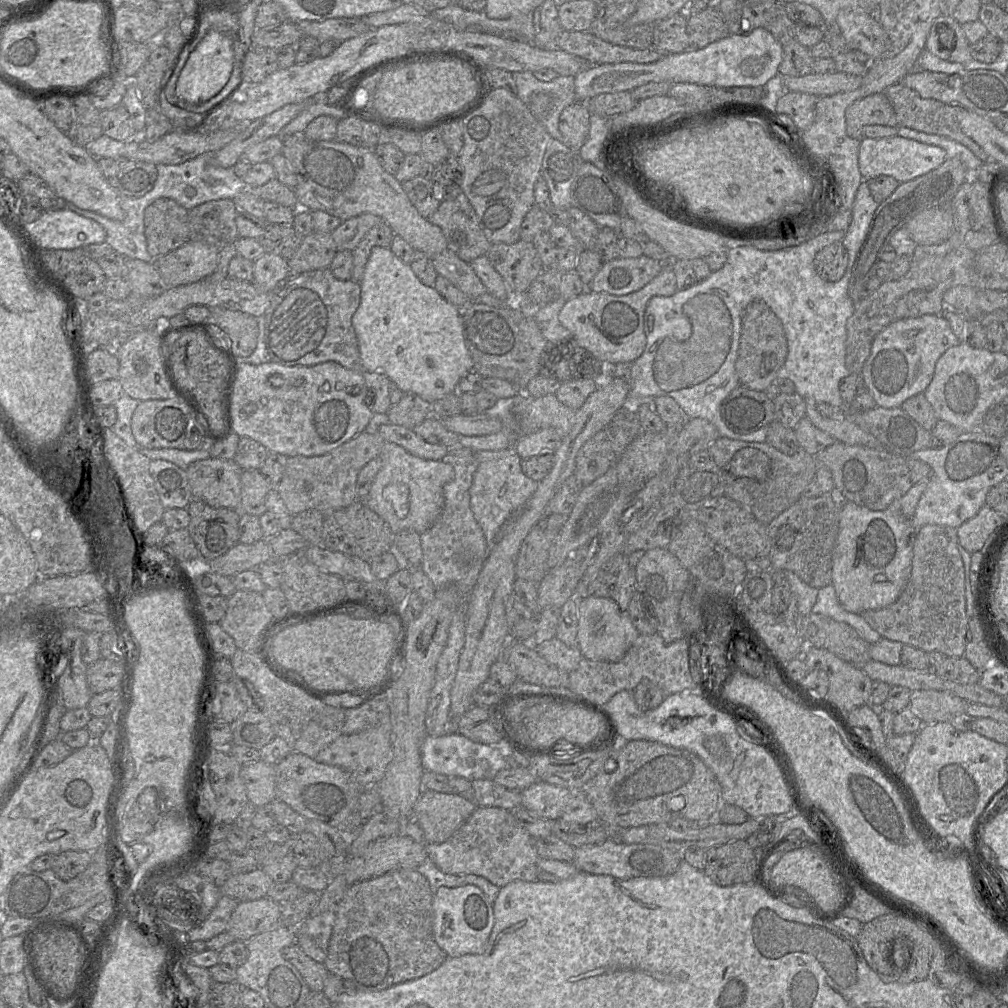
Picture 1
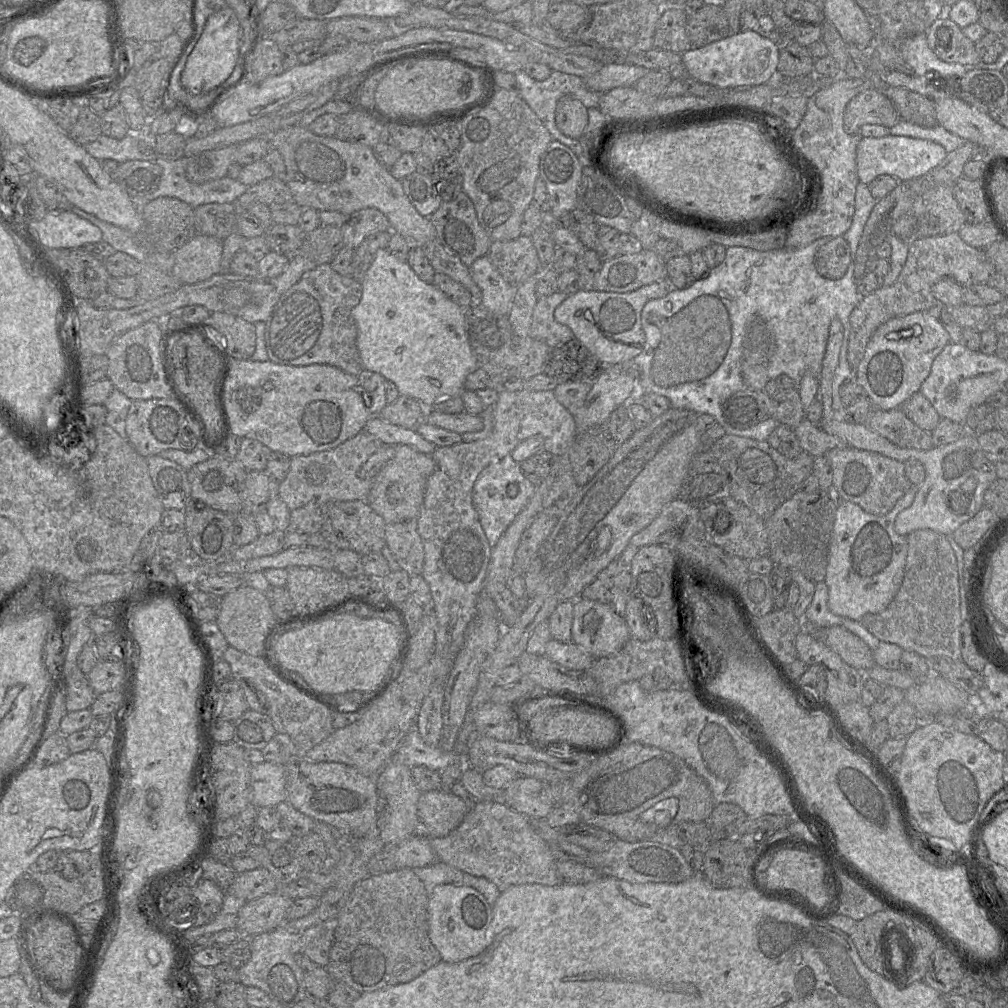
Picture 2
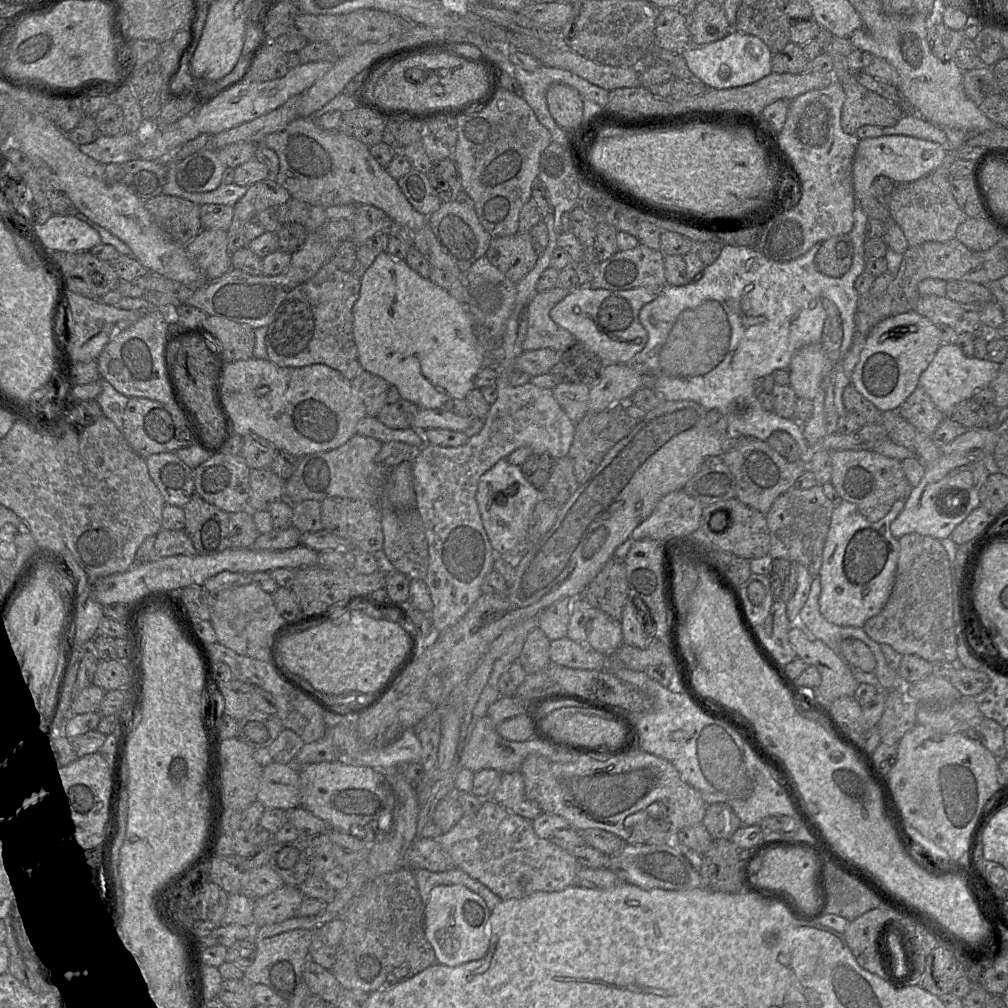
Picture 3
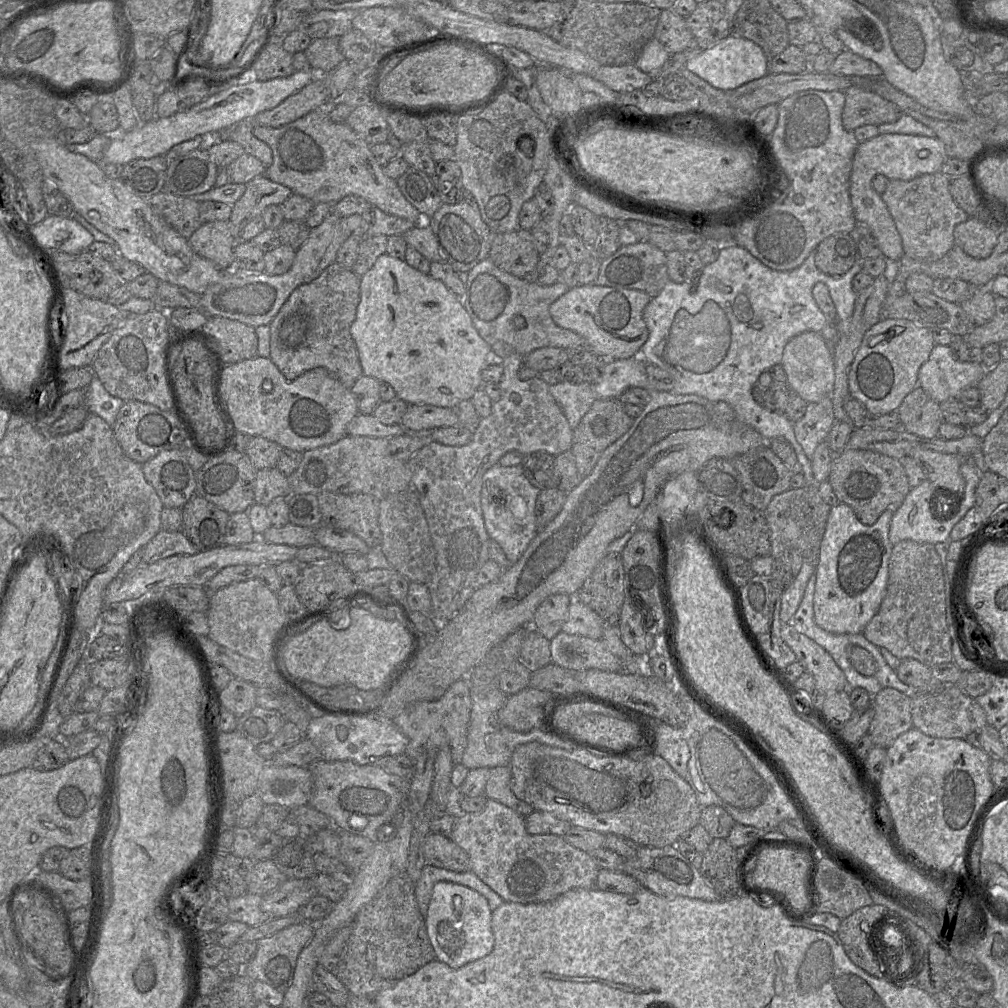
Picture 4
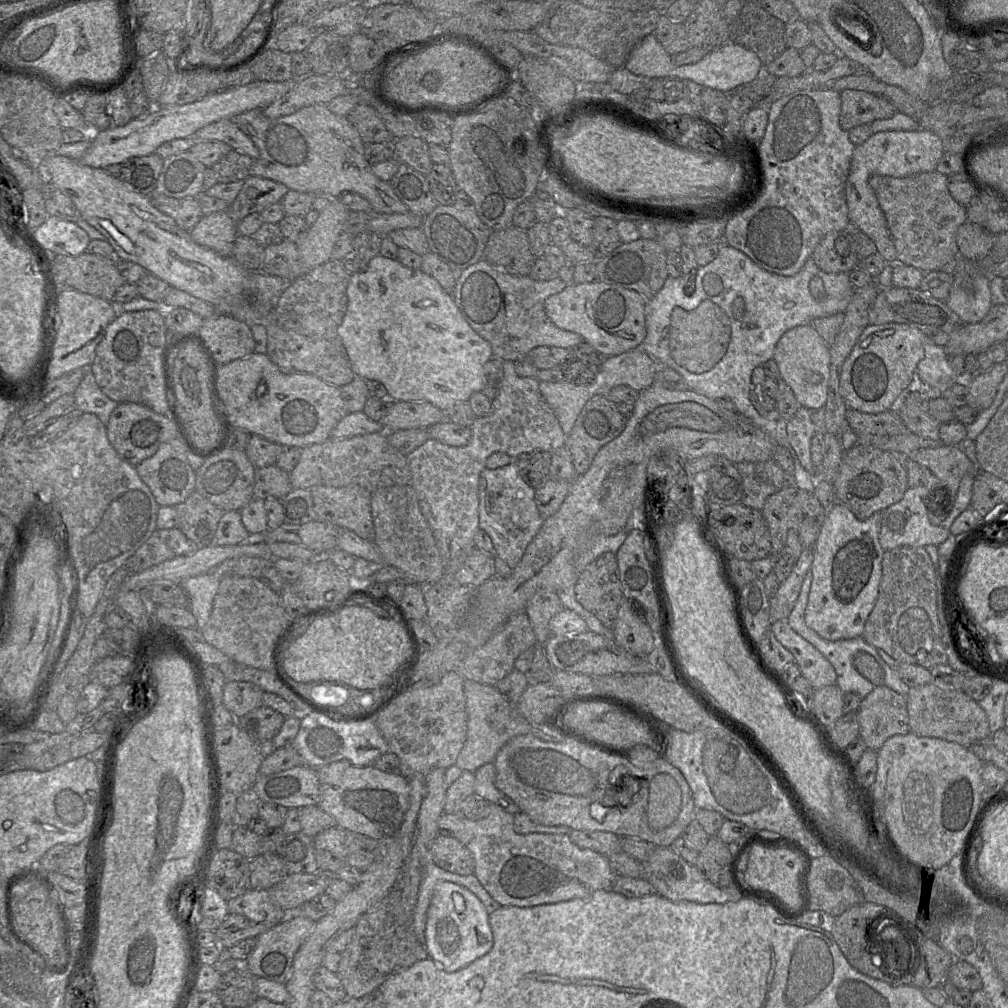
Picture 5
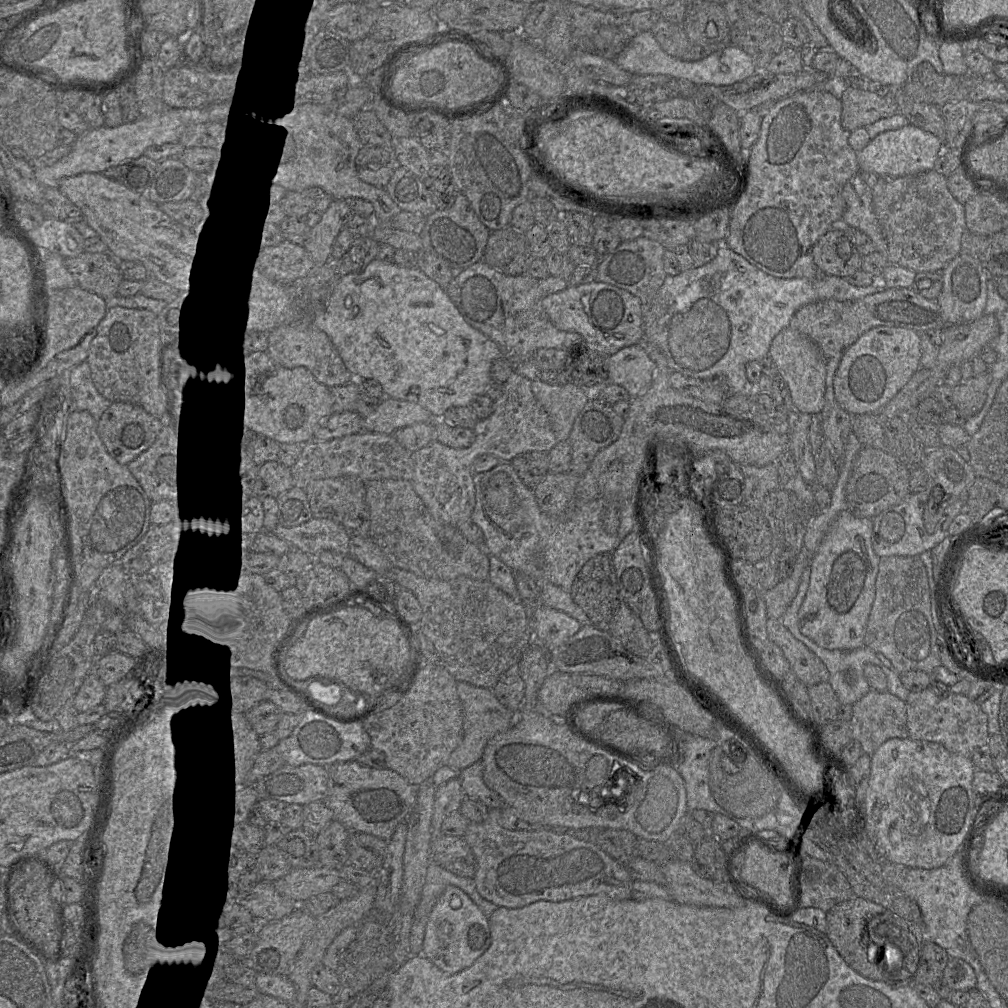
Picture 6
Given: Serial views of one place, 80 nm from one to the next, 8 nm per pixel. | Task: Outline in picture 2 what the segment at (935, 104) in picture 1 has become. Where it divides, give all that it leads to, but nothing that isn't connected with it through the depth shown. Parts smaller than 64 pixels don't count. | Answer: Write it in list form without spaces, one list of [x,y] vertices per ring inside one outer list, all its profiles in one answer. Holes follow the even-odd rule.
[[[885,86],[884,92],[901,120],[924,128],[938,125],[935,103],[931,99],[903,87]]]

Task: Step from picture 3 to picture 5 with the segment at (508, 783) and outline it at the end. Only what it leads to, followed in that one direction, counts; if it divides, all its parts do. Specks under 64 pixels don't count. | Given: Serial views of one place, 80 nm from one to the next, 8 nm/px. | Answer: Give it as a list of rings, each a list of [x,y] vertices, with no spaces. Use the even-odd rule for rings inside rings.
[[[492,763],[479,767],[475,772],[474,795],[489,803],[499,805],[503,810],[511,814],[520,812],[519,807],[511,798],[501,792],[495,786],[496,769]]]

